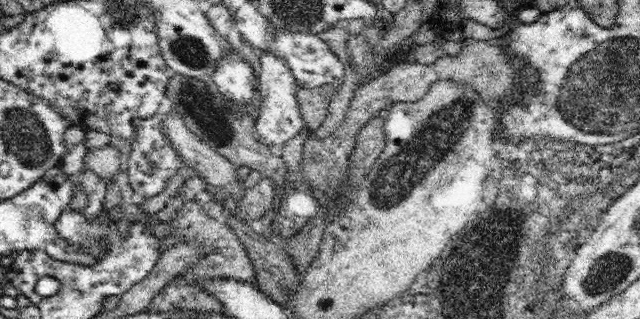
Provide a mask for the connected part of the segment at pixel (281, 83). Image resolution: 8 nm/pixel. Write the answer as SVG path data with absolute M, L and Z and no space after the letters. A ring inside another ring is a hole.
M265 50L257 52L256 57L261 63L258 93L262 104L255 128L259 142L272 150L276 146L283 147L291 138L306 129L302 115L300 115L298 99L296 99L296 90L298 90L299 85L283 58Z

